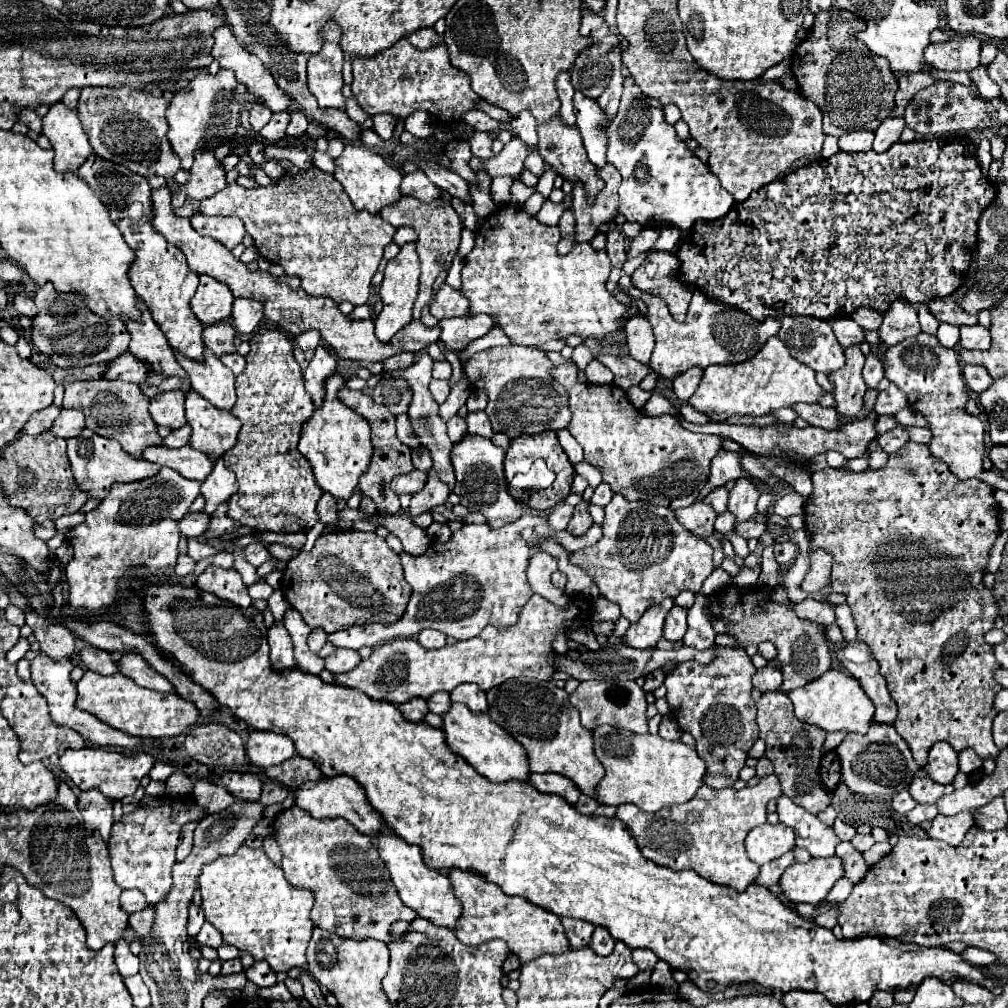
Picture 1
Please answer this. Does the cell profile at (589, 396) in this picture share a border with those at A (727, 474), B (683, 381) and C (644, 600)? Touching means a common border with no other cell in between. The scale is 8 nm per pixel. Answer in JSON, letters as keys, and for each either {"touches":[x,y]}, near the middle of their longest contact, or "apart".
{"A":{"touches":[708,476]},"B":"apart","C":{"touches":[643,502]}}

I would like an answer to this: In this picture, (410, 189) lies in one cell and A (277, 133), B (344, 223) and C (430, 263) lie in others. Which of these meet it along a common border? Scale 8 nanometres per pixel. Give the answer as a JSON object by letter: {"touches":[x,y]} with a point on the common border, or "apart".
{"A":"apart","B":"apart","C":{"touches":[419,199]}}

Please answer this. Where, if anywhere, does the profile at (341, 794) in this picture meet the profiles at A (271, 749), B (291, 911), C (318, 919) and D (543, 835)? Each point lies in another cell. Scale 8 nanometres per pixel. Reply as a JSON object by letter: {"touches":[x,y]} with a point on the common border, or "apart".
{"A":"apart","B":"apart","C":{"touches":[334,818]},"D":{"touches":[365,794]}}

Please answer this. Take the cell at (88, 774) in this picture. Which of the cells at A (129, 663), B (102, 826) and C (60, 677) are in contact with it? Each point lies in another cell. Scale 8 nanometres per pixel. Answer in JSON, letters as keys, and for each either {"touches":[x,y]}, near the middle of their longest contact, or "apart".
{"A":"apart","B":{"touches":[100,791]},"C":{"touches":[107,747]}}

